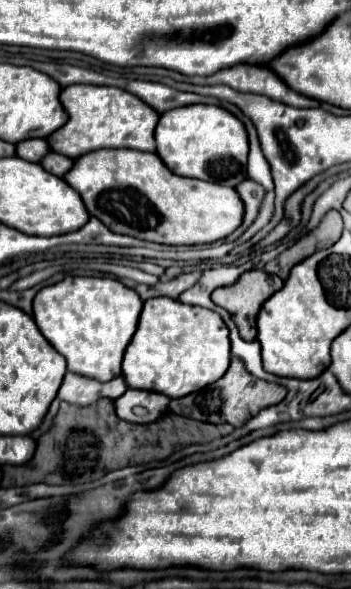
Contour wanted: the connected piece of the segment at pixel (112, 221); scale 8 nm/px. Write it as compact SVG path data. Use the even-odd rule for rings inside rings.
M95 150L73 160L71 170L63 180L81 194L89 216L99 218L109 230L117 234L135 236L159 244L209 244L209 242L179 242L179 240L221 240L229 236L243 220L243 202L233 188L217 186L215 182L175 176L159 156L139 150Z

